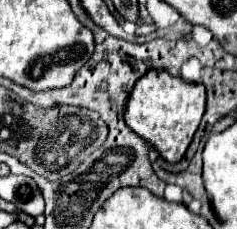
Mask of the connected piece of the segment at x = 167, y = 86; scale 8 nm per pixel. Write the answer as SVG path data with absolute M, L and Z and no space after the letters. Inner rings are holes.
M149 69L129 93L125 123L147 143L151 143L167 163L177 163L185 155L205 111L205 87L187 83L167 71Z

